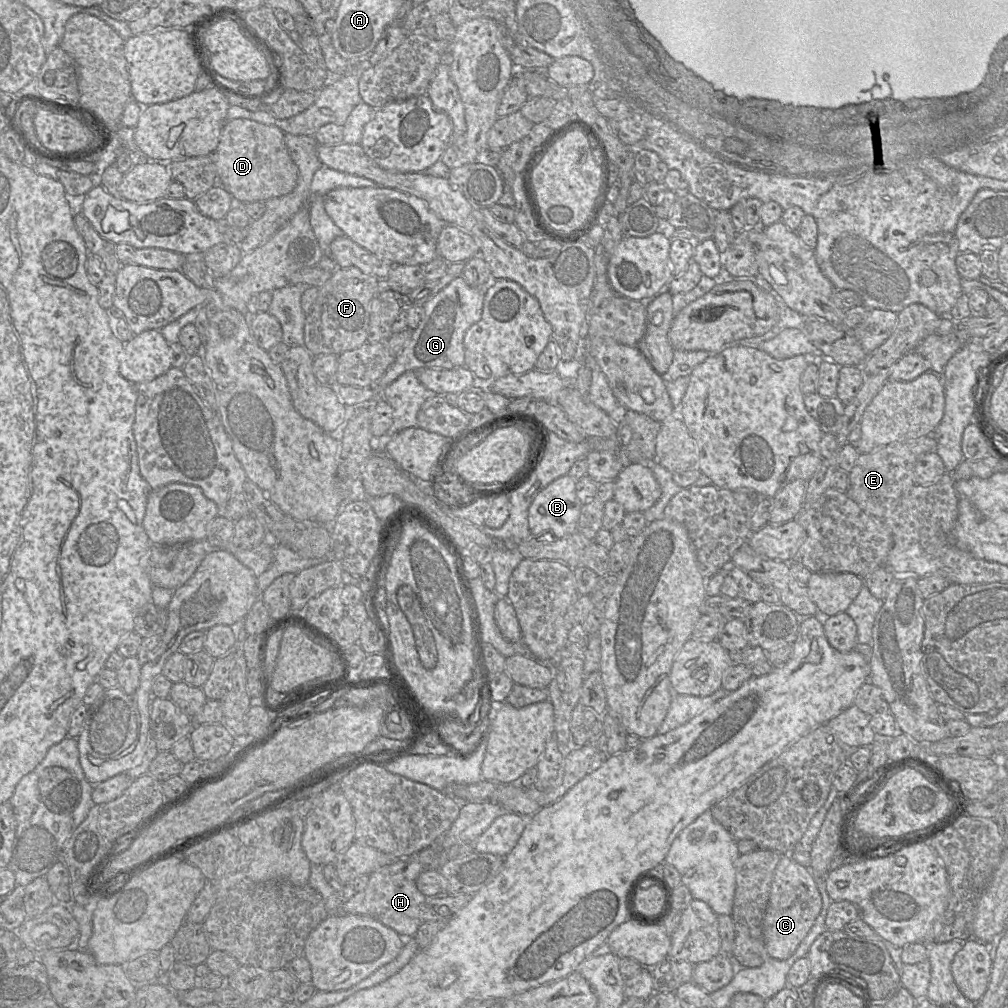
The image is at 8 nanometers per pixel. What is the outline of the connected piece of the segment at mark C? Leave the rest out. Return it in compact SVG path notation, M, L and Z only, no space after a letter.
M790 854L781 855L774 871L769 902L763 918L764 943L768 956L790 958L812 928L822 909L822 898L811 871L795 862Z

